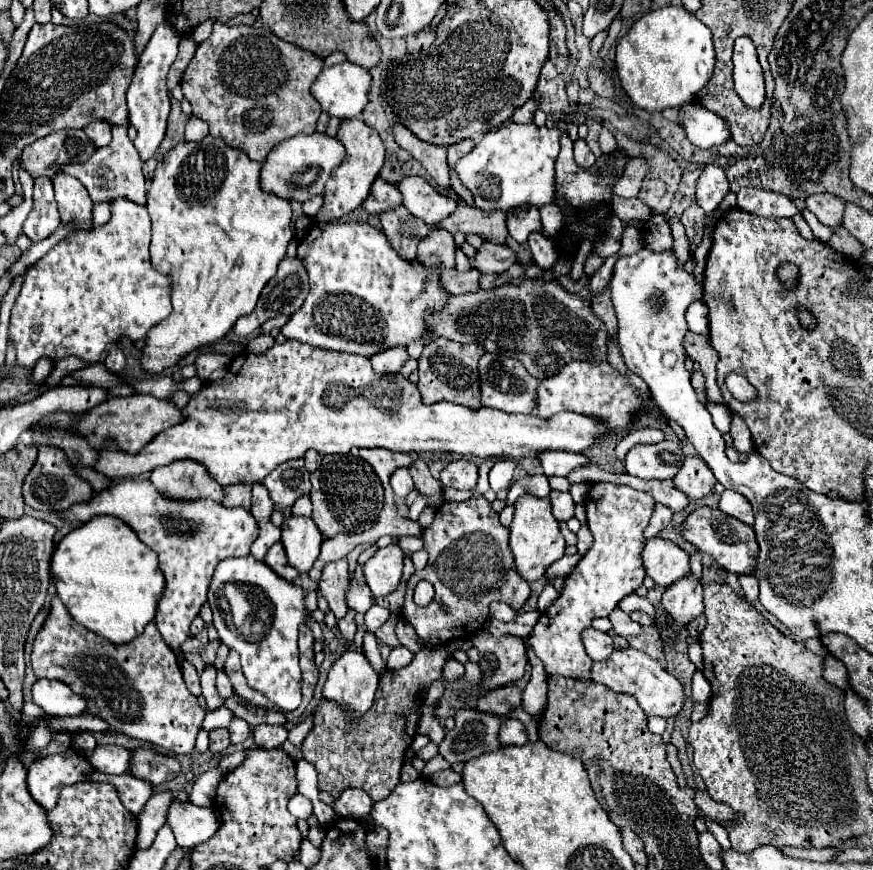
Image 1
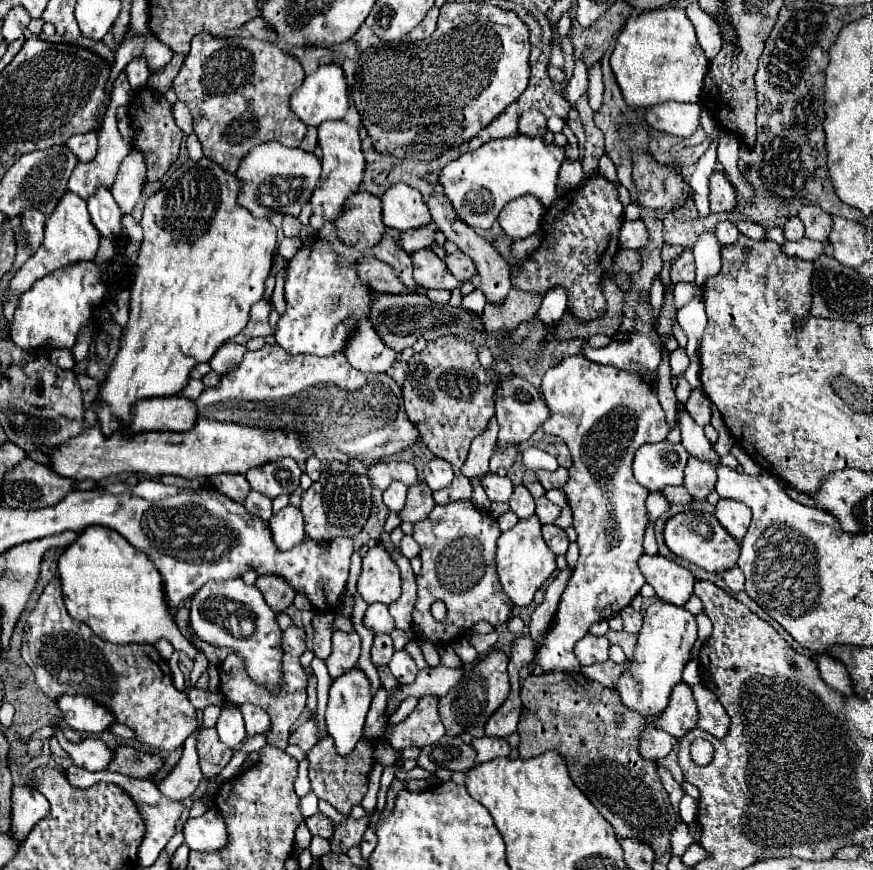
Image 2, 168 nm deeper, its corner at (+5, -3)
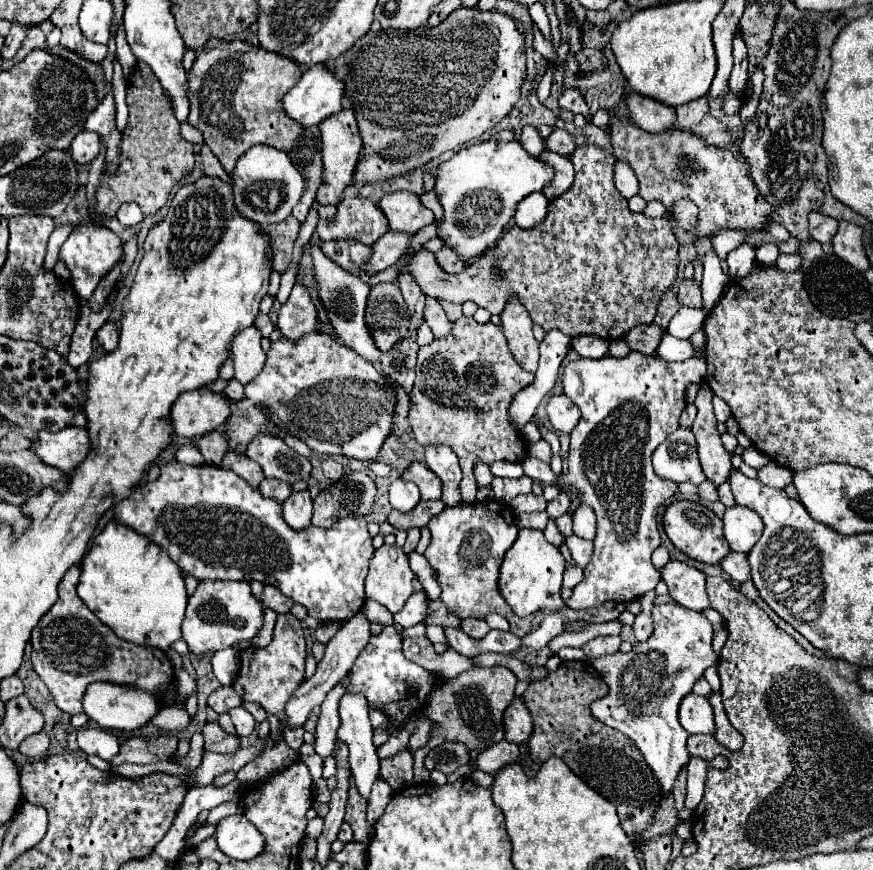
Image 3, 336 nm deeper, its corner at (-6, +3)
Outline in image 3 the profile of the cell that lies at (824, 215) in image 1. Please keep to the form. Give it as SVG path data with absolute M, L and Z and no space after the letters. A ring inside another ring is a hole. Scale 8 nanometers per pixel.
M811 212L809 214L809 232L817 242L827 244L833 240L833 232L837 232L837 220L833 220L831 216L825 216L821 212Z

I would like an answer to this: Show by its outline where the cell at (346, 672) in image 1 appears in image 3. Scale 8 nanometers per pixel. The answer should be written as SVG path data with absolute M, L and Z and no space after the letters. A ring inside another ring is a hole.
M345 694L341 698L339 704L339 716L341 716L341 726L337 730L337 744L347 744L349 748L349 766L355 778L355 784L361 792L363 798L369 798L371 794L371 784L377 778L379 772L379 756L375 752L373 746L373 728L371 728L371 720L369 720L369 704L365 700L365 696L361 694Z

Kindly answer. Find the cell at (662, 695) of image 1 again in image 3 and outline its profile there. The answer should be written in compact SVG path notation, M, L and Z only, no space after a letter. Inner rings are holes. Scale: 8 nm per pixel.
M689 694L681 700L679 722L689 734L713 734L713 708L705 696Z

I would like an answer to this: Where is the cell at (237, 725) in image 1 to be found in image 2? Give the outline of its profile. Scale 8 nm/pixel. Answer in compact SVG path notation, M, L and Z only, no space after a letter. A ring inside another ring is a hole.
M226 704L222 706L218 724L216 724L218 736L226 746L238 746L244 738L246 738L246 730L244 730L244 722L242 722L242 714L238 710L236 704Z

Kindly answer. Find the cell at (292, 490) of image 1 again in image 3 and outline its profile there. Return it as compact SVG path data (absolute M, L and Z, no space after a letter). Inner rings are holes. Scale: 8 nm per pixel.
M259 434L247 446L245 456L263 468L265 478L277 478L287 484L295 484L297 480L309 480L311 476L309 460L271 434Z

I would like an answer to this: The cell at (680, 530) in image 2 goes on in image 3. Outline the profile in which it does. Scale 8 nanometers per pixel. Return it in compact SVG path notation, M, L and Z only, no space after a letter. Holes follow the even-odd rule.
M691 500L673 502L663 516L663 526L669 540L693 560L699 560L705 564L719 564L721 558L725 558L731 552L729 544L725 544L723 520L713 510L705 508L699 502L691 502Z

